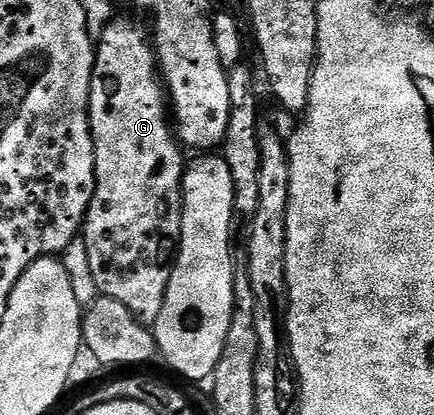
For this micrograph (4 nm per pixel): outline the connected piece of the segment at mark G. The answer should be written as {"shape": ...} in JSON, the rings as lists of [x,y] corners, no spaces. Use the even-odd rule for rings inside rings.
{"shape":[[[117,16],[95,42],[97,59],[89,97],[89,123],[95,148],[95,192],[85,217],[83,237],[98,295],[119,300],[119,304],[140,322],[156,324],[159,312],[163,312],[163,300],[171,280],[173,267],[170,262],[181,245],[181,179],[185,176],[187,158],[181,155],[183,150],[171,125],[167,91],[151,45],[150,31],[146,27],[145,30]]]}

